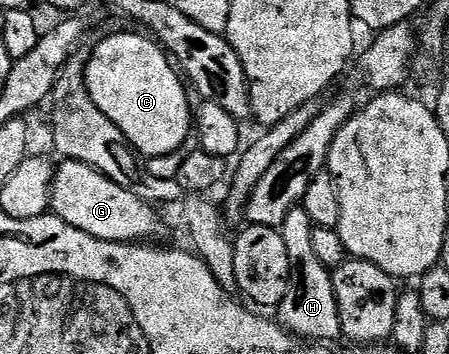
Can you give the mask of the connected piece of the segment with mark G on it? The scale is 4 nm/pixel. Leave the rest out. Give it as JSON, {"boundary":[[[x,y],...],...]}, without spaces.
{"boundary":[[[63,159],[61,163],[55,167],[50,191],[53,215],[84,234],[117,244],[157,241],[154,239],[162,232],[162,220],[157,210],[149,204],[149,199],[112,182],[105,174],[84,162]]]}

